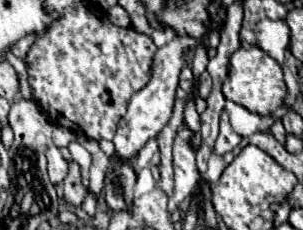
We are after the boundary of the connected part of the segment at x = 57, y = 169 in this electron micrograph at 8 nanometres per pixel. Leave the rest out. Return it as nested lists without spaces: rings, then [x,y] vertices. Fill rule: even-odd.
[[[55,145],[49,147],[45,151],[45,155],[47,155],[47,163],[49,163],[49,179],[51,179],[51,183],[61,183],[65,179],[65,175],[67,175],[67,161],[63,159],[61,151]]]

